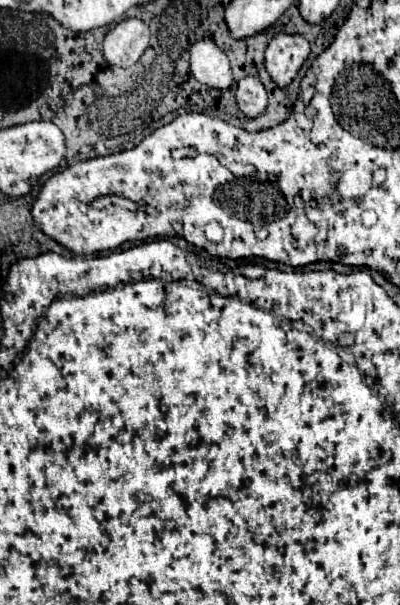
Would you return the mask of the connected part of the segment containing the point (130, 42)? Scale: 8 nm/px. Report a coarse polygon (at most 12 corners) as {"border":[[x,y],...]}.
{"border":[[139,18],[111,28],[103,42],[109,64],[133,66],[149,44]]}

